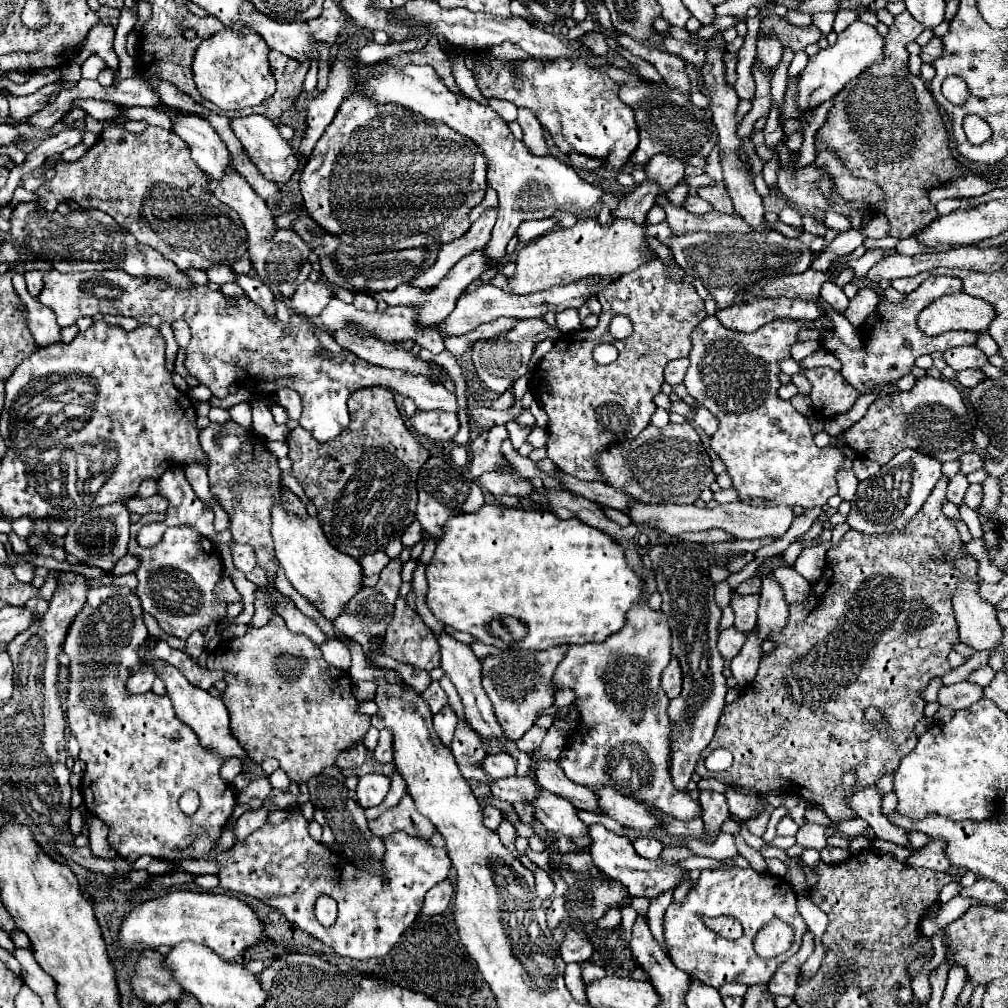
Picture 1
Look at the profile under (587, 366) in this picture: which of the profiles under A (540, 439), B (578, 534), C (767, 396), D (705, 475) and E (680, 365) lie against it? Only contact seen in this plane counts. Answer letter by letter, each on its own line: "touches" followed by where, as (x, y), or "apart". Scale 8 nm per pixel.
A: touches (548, 436)
B: apart
C: touches (691, 332)
D: touches (611, 444)
E: touches (668, 363)

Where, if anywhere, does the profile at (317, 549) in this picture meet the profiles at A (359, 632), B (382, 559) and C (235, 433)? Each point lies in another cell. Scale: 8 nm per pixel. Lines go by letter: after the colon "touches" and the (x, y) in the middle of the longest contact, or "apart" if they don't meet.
A: touches (349, 602)
B: touches (363, 570)
C: touches (271, 525)

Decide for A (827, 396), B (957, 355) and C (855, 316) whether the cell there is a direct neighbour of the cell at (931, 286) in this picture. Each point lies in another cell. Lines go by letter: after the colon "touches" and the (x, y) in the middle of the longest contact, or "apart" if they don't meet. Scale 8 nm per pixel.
A: touches (850, 384)
B: touches (959, 346)
C: touches (871, 313)

